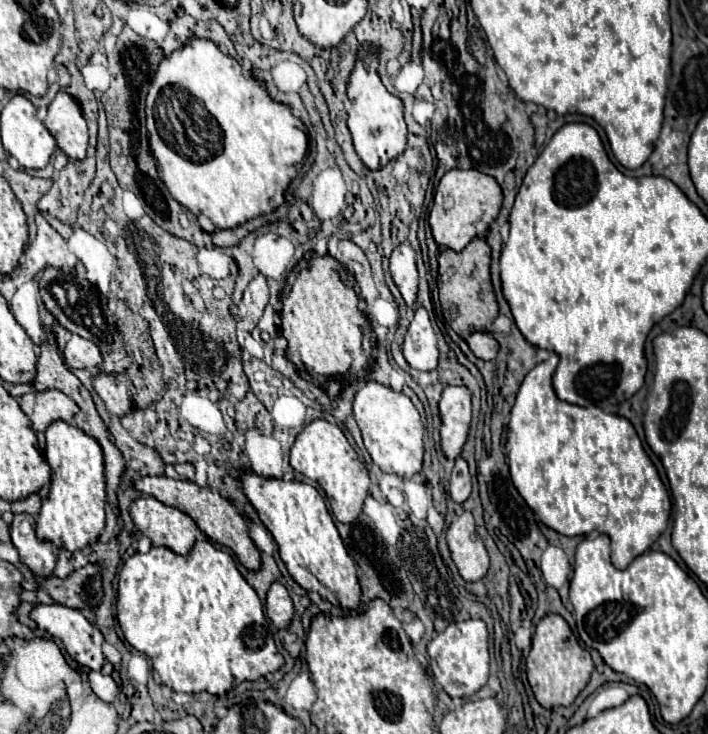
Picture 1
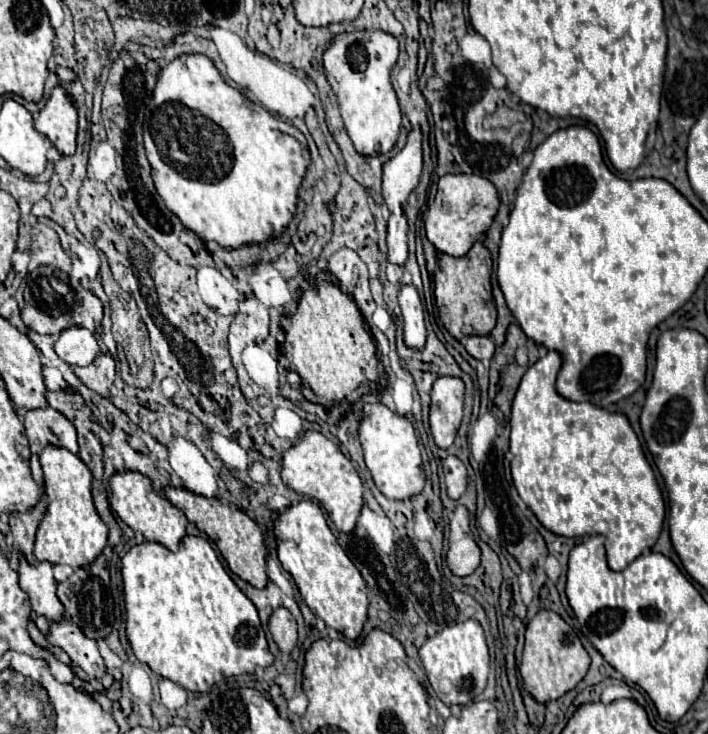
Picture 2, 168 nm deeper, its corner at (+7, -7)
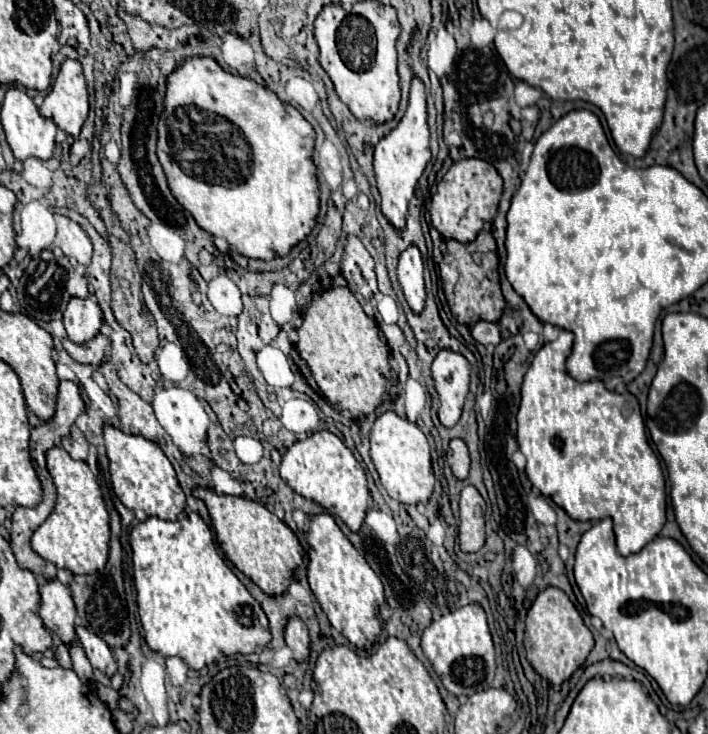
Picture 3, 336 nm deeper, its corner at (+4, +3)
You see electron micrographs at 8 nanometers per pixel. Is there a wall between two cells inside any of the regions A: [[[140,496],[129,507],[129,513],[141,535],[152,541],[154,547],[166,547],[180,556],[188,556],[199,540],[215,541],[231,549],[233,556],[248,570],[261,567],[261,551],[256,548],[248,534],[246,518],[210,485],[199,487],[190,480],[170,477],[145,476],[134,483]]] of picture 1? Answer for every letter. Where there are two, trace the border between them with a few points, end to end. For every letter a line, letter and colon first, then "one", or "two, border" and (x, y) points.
A: two, border (140, 495), (153, 496), (165, 504), (182, 510), (193, 521), (203, 536)

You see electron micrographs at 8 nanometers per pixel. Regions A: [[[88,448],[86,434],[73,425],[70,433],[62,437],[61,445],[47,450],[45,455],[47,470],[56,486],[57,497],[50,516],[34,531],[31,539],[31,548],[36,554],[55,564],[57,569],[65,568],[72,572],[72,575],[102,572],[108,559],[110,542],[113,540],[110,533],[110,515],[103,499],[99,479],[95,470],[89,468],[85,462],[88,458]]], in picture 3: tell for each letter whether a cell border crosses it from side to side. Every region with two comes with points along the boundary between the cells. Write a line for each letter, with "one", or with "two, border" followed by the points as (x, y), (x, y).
A: two, border (61, 445), (71, 457), (84, 461)

